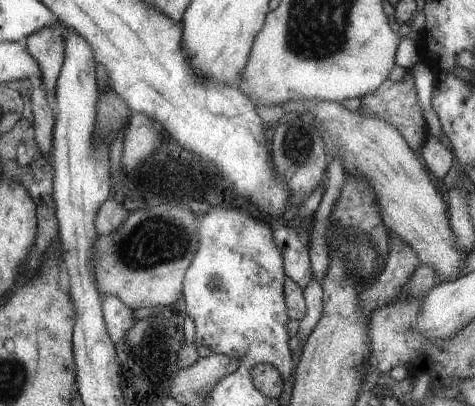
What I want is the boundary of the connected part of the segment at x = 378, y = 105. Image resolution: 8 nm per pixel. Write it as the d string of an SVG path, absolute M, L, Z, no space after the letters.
M406 69L406 76L402 78L402 81L391 82L389 79L385 79L374 92L368 92L366 96L360 98L357 112L360 116L364 114L364 116L372 116L372 118L378 118L392 124L398 133L402 134L404 141L411 148L416 148L416 151L422 146L424 138L428 135L423 110L416 100L415 80L412 80L411 69Z

